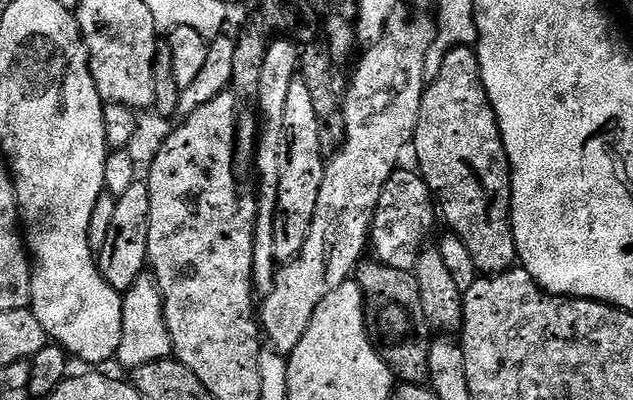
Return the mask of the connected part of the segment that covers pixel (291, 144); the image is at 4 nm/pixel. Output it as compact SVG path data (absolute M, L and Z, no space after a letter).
M298 75L287 94L287 108L283 110L285 146L279 163L279 203L275 215L275 259L279 263L293 261L303 251L307 235L311 231L311 219L315 219L315 203L319 203L319 187L323 183L323 171L327 157L320 147L319 121L316 119L310 88Z

